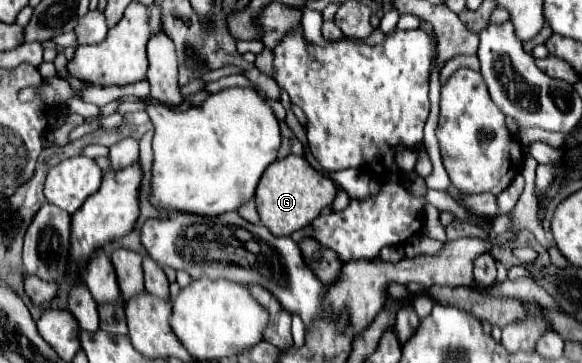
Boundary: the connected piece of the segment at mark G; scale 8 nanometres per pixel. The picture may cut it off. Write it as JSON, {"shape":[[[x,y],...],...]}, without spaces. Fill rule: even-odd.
{"shape":[[[287,156],[283,160],[275,160],[259,180],[255,204],[261,216],[261,222],[271,230],[275,236],[289,236],[291,232],[309,226],[323,208],[331,206],[335,200],[337,188],[335,184],[319,174],[303,156]]]}

